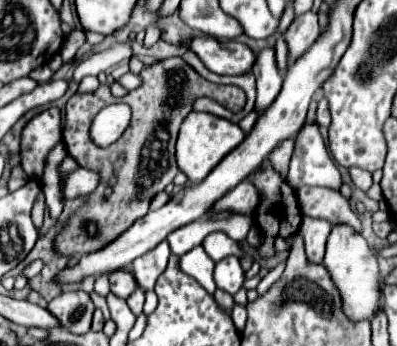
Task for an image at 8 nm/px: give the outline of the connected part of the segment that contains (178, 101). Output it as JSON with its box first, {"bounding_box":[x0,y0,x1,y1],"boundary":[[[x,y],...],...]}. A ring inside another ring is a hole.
{"bounding_box":[56,57,246,255],"boundary":[[[168,57],[154,65],[146,65],[140,73],[142,85],[130,91],[126,97],[112,97],[110,87],[100,85],[94,93],[72,95],[66,105],[64,119],[64,143],[68,153],[80,163],[80,167],[100,171],[100,185],[90,195],[90,201],[70,215],[70,221],[56,237],[56,249],[62,255],[86,255],[102,249],[102,245],[114,241],[136,219],[144,217],[150,207],[150,199],[174,181],[178,167],[174,157],[174,143],[178,129],[192,105],[200,97],[210,97],[230,111],[240,111],[246,103],[242,89],[234,85],[216,85],[198,75],[182,57]],[[112,103],[128,103],[132,107],[132,121],[122,137],[108,149],[100,149],[90,139],[90,125],[100,109]]]}

